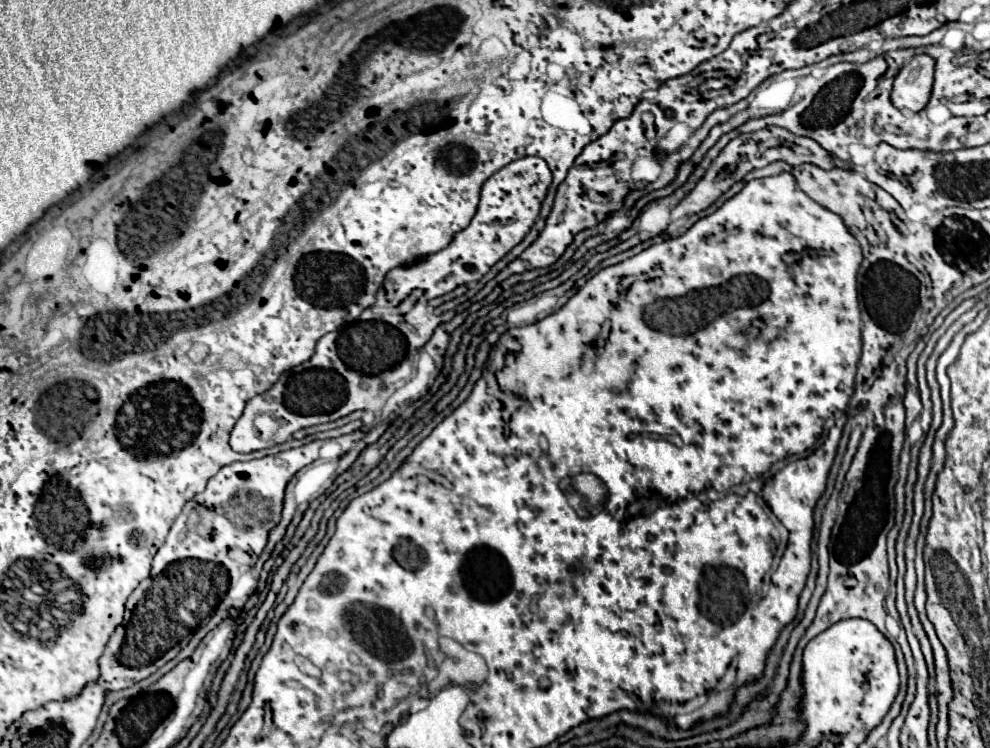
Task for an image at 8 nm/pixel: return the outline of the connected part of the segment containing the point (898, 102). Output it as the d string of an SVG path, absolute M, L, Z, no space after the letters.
M914 55L912 61L898 71L890 95L898 109L922 111L928 105L932 95L934 65L936 61L930 55Z

